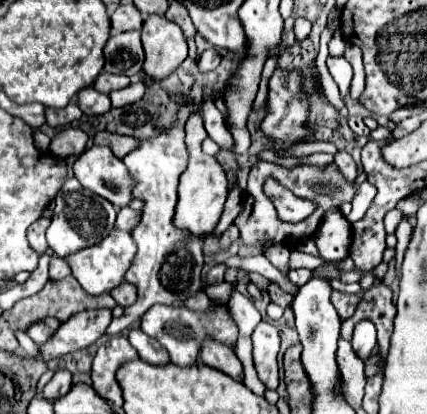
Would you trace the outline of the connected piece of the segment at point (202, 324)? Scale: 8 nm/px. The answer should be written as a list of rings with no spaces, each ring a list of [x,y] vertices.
[[[155,305],[151,307],[143,319],[141,319],[141,329],[143,333],[147,333],[149,337],[157,339],[171,355],[171,361],[175,365],[193,365],[199,359],[199,351],[201,351],[201,343],[211,337],[227,347],[233,347],[237,337],[239,337],[239,329],[231,317],[231,311],[227,305],[211,305],[207,311],[191,311],[185,307],[169,307],[169,305]]]

